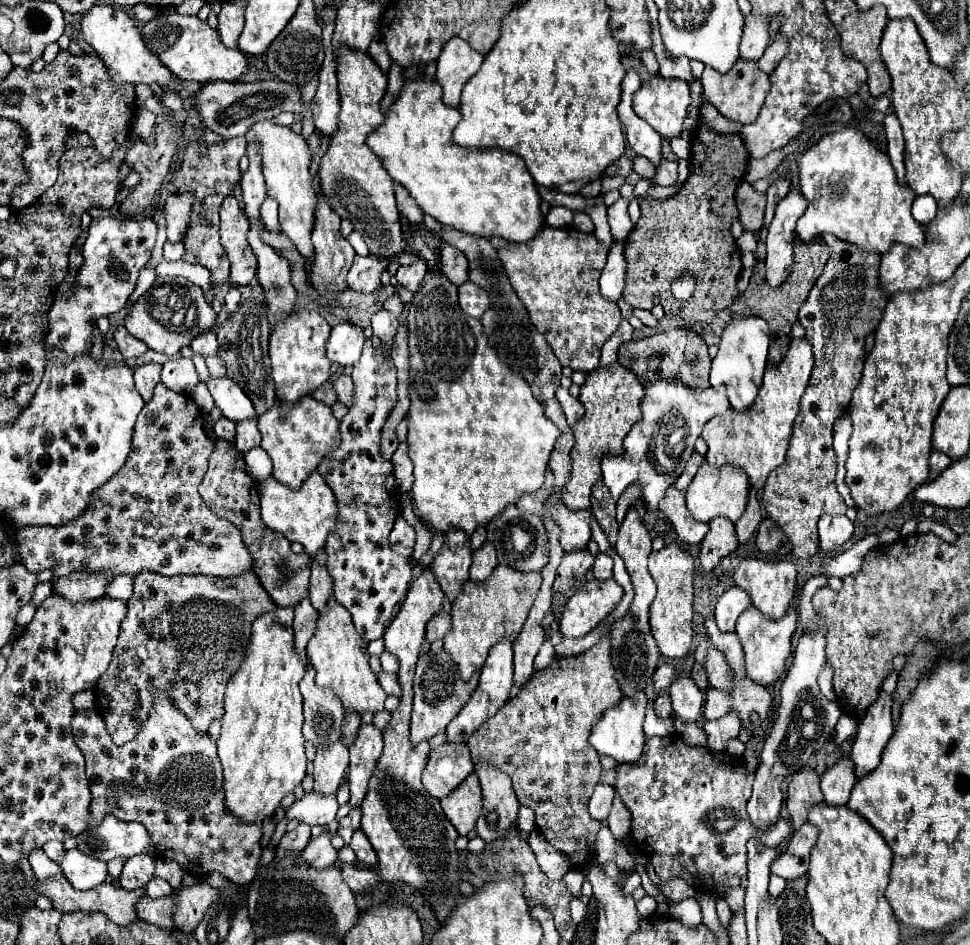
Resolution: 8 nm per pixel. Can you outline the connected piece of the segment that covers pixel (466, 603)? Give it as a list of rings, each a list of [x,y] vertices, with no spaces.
[[[497,566],[485,582],[465,584],[461,596],[451,606],[453,628],[443,638],[445,652],[451,654],[453,662],[459,666],[461,678],[469,680],[477,670],[483,668],[487,652],[499,640],[515,640],[525,624],[527,612],[541,586],[539,572],[517,572],[509,566]]]

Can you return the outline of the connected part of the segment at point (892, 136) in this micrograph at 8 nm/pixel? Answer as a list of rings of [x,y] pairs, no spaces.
[[[889,114],[885,118],[885,130],[887,130],[887,140],[889,140],[889,160],[897,172],[897,180],[901,186],[907,186],[905,182],[905,164],[903,164],[903,152],[905,152],[905,140],[901,134],[901,124],[895,114]]]

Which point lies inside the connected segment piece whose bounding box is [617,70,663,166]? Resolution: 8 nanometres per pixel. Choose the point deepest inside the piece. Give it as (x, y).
(642, 138)

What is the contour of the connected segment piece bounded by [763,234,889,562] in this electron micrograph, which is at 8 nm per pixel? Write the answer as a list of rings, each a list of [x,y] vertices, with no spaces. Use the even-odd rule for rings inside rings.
[[[829,234],[823,240],[829,246],[827,266],[799,310],[805,338],[813,346],[815,366],[801,398],[787,458],[769,474],[763,488],[763,504],[769,518],[791,540],[791,554],[801,562],[809,562],[817,552],[819,518],[823,514],[847,512],[847,504],[835,488],[837,458],[833,452],[833,424],[847,412],[851,394],[863,372],[865,338],[875,332],[889,300],[879,288],[879,256],[865,256],[865,252],[857,252],[851,244]]]

